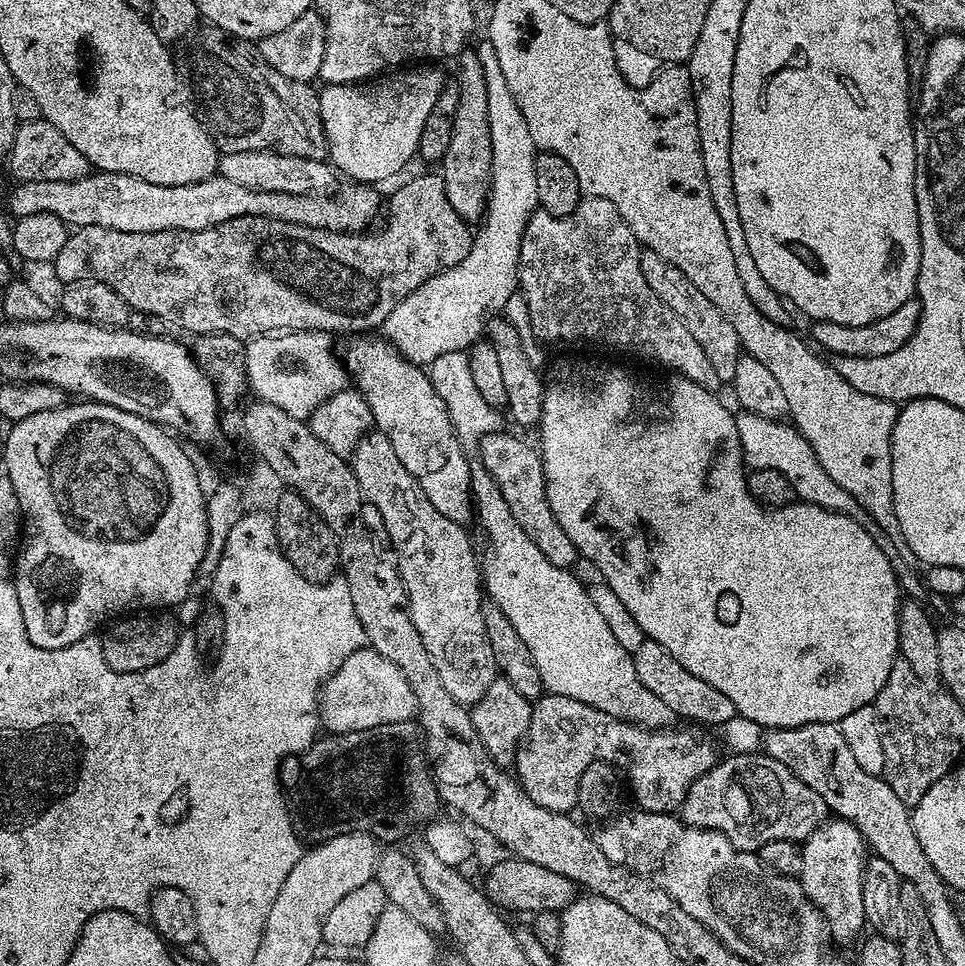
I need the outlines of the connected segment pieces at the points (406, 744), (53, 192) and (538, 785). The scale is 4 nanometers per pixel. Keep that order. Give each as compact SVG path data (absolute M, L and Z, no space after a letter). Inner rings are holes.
M412 720L390 722L370 730L324 734L299 757L300 777L296 780L296 797L291 797L297 825L317 824L321 841L347 832L366 832L377 841L392 846L419 824L427 825L442 808L440 789L434 783L422 733Z
M96 170L70 182L26 180L15 186L17 188L8 196L8 208L13 217L54 214L73 229L106 226L106 230L122 230L126 234L154 234L171 228L176 232L193 232L243 216L265 216L335 232L363 232L369 227L367 224L382 212L382 196L380 200L377 189L371 184L356 182L349 183L349 188L341 187L332 195L295 196L250 190L250 186L237 186L230 182L230 178L222 178L218 174L197 184L158 186L154 182L142 182L142 178L134 178L130 174Z
M545 694L533 703L527 737L516 751L514 776L538 806L568 814L577 807L582 770L590 762L604 760L622 773L643 811L672 814L684 805L690 786L718 763L715 742L700 732L703 731L688 726L643 728L641 724L614 718L586 702Z

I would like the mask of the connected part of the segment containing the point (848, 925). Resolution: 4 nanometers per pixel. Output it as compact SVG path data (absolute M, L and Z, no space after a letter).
M825 819L808 839L803 841L802 870L798 879L808 900L824 915L833 941L852 940L865 927L864 878L866 875L866 845L862 834L848 820Z

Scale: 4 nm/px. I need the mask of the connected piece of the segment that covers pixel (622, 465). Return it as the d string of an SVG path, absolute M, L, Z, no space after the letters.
M568 360L554 365L548 376L546 372L542 418L538 425L538 451L544 467L543 499L550 510L554 510L558 526L566 530L566 538L574 542L577 553L600 571L599 579L618 594L618 599L630 610L645 637L670 650L670 654L674 654L678 663L686 666L694 678L702 678L702 682L726 694L726 698L734 702L738 716L750 718L750 722L759 724L764 730L807 724L839 725L850 710L858 710L875 701L898 659L902 591L890 561L862 526L848 516L803 502L793 502L781 508L759 504L748 489L733 409L728 409L713 389L698 386L698 382L690 382L690 378L679 374L669 377L665 388L647 388L638 377L631 376L616 364L584 364L575 368Z

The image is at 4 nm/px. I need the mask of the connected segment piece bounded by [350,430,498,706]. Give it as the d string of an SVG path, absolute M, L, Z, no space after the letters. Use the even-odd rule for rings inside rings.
M375 430L365 431L360 437L358 446L350 457L352 465L352 473L354 478L358 478L358 486L363 494L365 501L369 505L376 507L376 512L380 515L380 520L384 523L384 528L388 531L388 540L392 543L394 559L396 567L400 570L400 577L404 583L404 589L408 595L408 613L414 622L414 630L418 630L418 634L422 638L422 646L426 646L426 654L430 654L430 662L434 662L434 670L438 670L438 678L442 678L442 686L446 686L446 690L450 693L450 698L454 698L457 702L465 706L471 706L480 701L482 694L486 694L486 690L498 679L498 669L494 662L494 650L490 650L490 638L486 638L486 622L482 614L482 564L478 559L478 552L472 549L472 540L468 537L468 528L463 524L455 524L450 522L450 518L446 518L446 514L438 514L438 510L434 510L434 506L430 503L430 498L426 498L426 494L422 494L422 486L418 486L418 482L414 478L414 474L410 474L410 470L406 470L406 466L402 466L398 454L394 454L394 446L390 446L390 438L386 438L386 434Z

